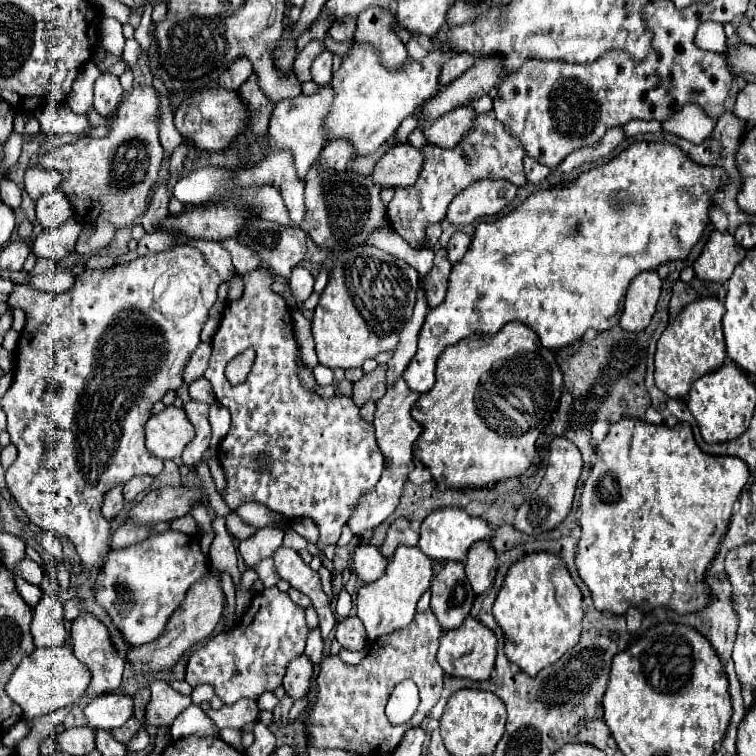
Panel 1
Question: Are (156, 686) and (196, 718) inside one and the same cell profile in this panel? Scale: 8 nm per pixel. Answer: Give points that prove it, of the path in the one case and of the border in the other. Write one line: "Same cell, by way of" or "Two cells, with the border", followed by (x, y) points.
Two cells, with the border (171, 739), (171, 729), (176, 717), (193, 702)

